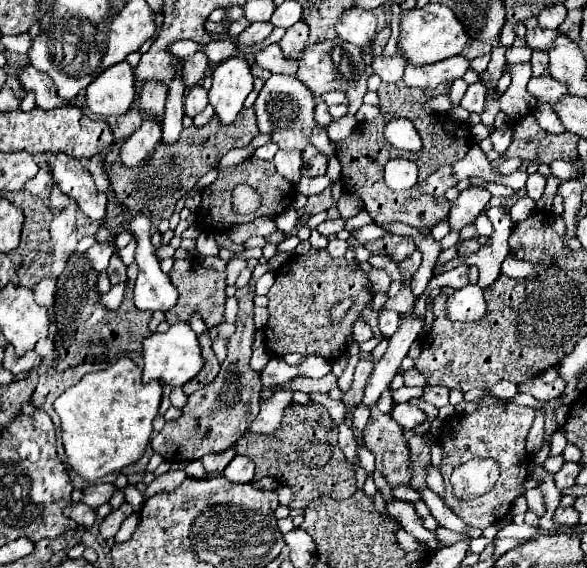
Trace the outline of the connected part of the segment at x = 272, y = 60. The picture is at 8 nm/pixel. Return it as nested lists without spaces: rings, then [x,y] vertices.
[[[271,43],[267,47],[263,47],[259,53],[255,53],[255,63],[271,73],[283,73],[283,75],[295,75],[297,65],[293,61],[283,59],[281,47],[277,43]]]

